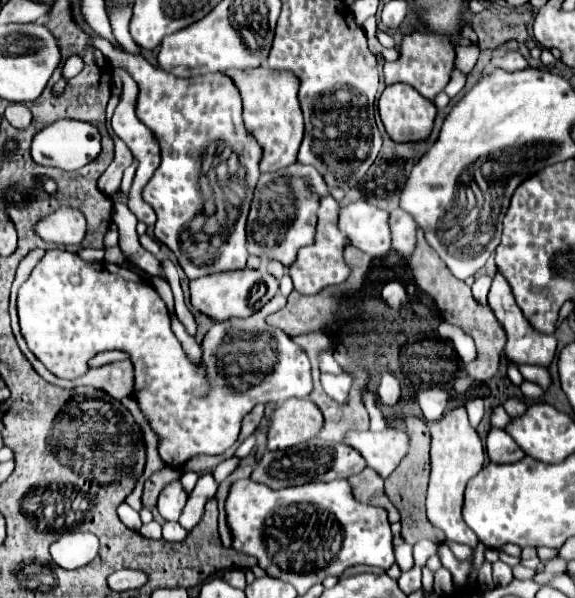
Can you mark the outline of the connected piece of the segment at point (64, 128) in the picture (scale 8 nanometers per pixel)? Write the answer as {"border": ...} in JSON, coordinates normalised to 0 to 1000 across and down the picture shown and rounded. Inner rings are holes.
{"border":[[[106,197],[71,214],[54,234],[54,264],[71,278],[92,278],[106,284],[137,284],[162,271],[176,258],[176,224],[165,207],[144,201]]]}

